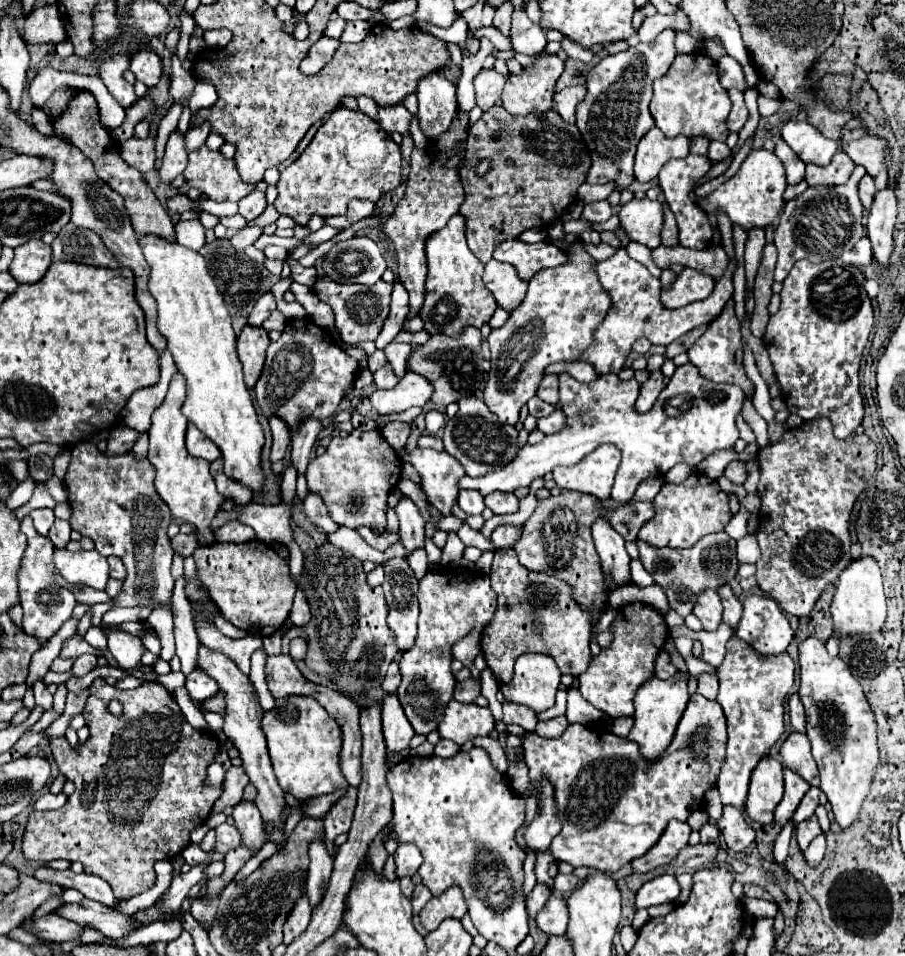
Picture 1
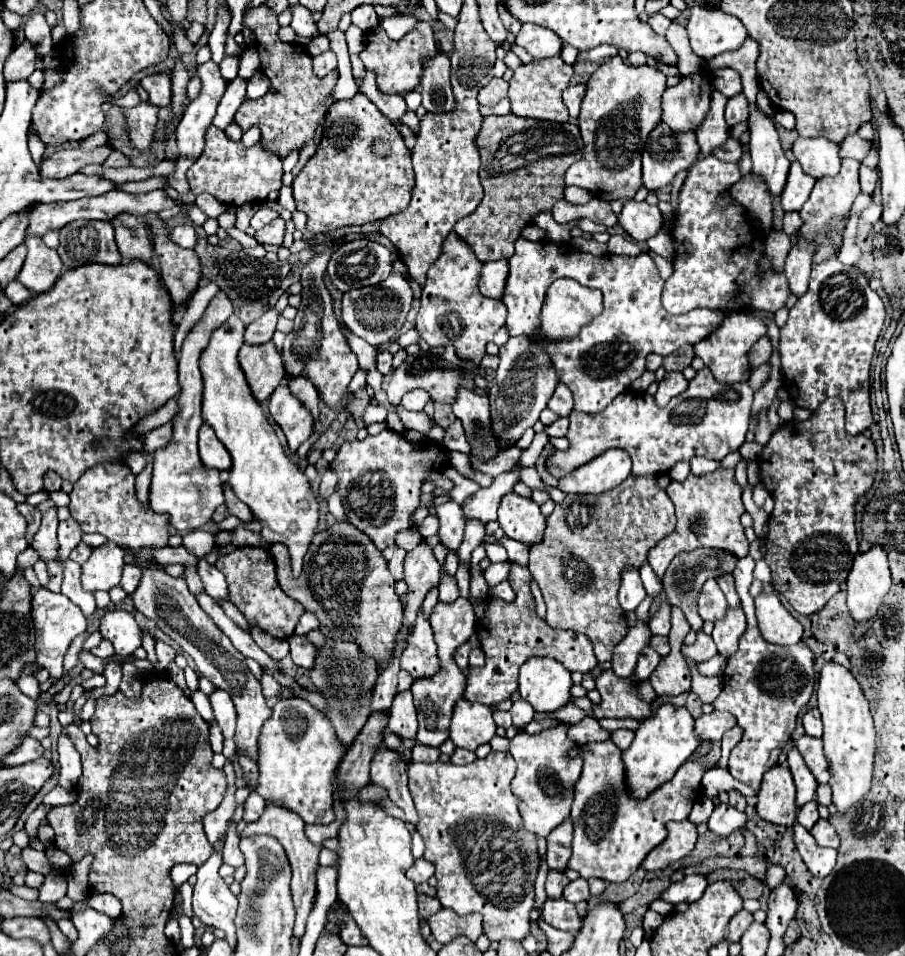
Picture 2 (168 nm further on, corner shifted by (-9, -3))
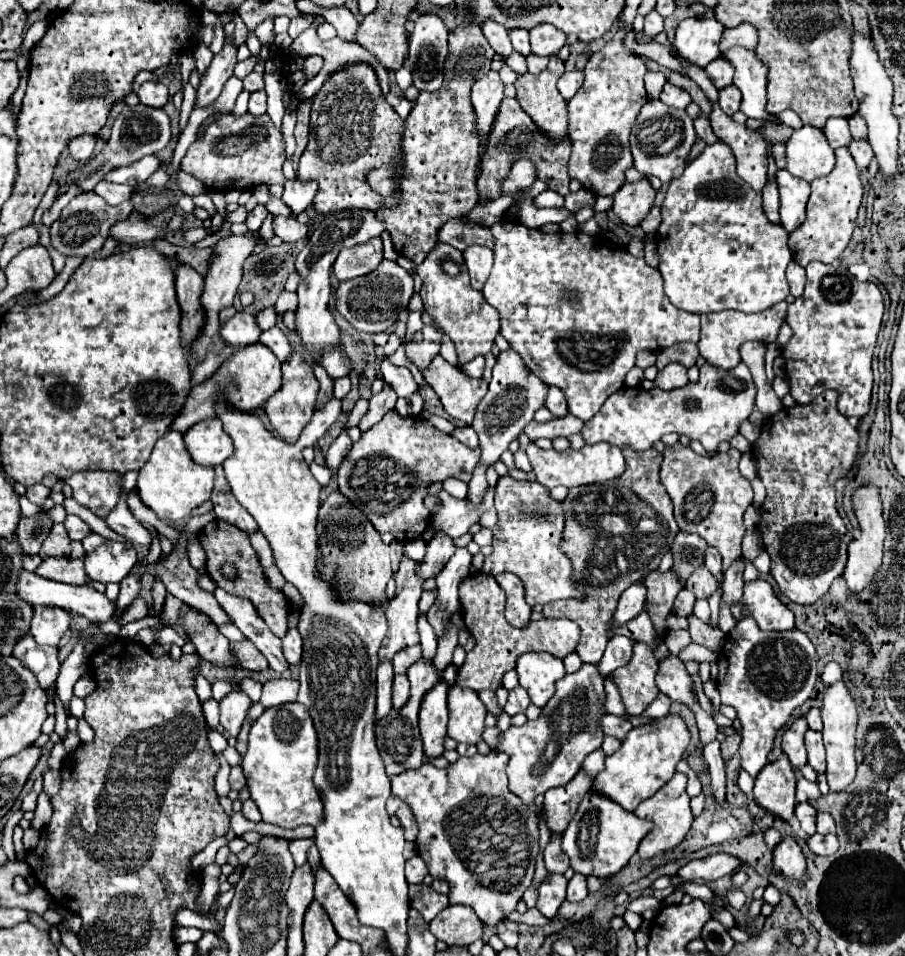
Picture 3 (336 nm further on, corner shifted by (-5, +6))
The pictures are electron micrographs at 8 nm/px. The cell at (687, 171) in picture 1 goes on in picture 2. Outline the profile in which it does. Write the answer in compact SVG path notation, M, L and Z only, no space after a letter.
M714 155L690 167L678 195L678 211L672 227L674 273L666 281L662 293L662 305L672 315L688 313L698 307L712 311L734 311L748 307L776 313L790 297L784 271L776 271L764 255L763 232L752 225L752 219L743 205L722 199L722 193L728 191L738 179L738 163L720 161Z

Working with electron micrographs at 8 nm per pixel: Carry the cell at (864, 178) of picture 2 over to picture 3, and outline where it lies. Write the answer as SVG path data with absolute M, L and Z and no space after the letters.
M852 140L850 146L848 146L850 154L854 156L856 164L858 164L858 170L866 170L874 158L874 152L870 148L868 142L858 142L858 140Z

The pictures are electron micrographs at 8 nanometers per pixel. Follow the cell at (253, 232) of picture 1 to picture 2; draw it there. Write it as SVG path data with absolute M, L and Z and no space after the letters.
M276 217L270 225L266 225L262 231L258 231L258 241L260 243L272 243L272 245L280 247L284 241L284 233L286 233L284 219Z

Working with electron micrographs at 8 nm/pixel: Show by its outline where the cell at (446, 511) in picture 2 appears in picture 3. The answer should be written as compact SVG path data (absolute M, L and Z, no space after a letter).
M434 534L434 538L430 538L428 542L422 566L418 566L418 574L424 578L438 574L442 566L450 560L454 550L456 550L454 538L446 538L446 534Z

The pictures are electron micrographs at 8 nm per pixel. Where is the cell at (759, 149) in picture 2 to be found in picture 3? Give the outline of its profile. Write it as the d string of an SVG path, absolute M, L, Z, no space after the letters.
M732 48L722 54L728 58L734 68L734 86L742 92L742 106L740 110L748 118L756 118L766 122L768 120L768 110L766 110L766 66L754 56L752 50L746 48Z

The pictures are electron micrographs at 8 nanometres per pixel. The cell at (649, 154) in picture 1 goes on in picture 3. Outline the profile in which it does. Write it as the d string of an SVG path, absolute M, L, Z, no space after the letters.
M648 100L642 112L638 114L630 136L634 168L644 176L658 176L662 182L670 182L684 170L686 158L694 142L696 142L696 130L686 110L670 108L660 100Z

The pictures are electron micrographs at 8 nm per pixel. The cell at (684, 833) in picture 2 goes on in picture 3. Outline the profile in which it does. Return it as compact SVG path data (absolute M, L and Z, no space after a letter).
M676 772L668 784L664 784L652 798L646 798L634 812L648 814L648 818L654 822L654 828L640 842L640 848L638 848L638 856L642 860L650 860L656 854L664 854L666 850L676 848L686 838L686 834L694 822L694 816L690 812L690 796L686 794L686 774Z

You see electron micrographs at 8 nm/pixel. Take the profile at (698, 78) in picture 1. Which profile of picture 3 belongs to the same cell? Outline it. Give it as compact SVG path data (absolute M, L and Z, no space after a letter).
M666 82L666 84L664 84L662 94L660 94L660 100L662 100L666 106L672 106L672 108L682 108L682 110L684 110L684 108L692 102L690 94L688 94L684 88L672 86L670 82Z

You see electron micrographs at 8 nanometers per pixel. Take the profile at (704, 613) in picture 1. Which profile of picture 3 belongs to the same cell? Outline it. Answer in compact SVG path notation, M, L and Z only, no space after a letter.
M700 566L686 582L686 588L690 592L694 592L696 598L710 598L714 594L714 590L718 590L718 580L710 574L710 570L706 570L706 566Z

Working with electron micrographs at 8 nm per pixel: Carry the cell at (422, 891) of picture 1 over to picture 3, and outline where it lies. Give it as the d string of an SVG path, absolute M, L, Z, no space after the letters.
M410 884L410 906L422 914L426 922L430 922L440 910L448 906L448 898L444 894L438 894L428 884Z

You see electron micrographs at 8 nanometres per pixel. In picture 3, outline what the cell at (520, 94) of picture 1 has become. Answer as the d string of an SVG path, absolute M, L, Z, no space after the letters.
M550 56L550 64L544 72L540 72L538 76L534 76L530 72L520 74L514 84L516 86L516 100L520 102L524 112L530 114L530 118L538 124L538 128L554 140L564 138L566 130L568 130L568 104L558 94L558 88L556 88L556 82L562 76L562 72L564 72L564 62L558 56Z

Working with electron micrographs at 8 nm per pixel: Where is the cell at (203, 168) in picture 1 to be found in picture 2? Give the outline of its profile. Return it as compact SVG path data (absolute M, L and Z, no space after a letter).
M210 127L206 131L206 147L190 167L188 181L194 195L210 193L228 207L242 207L246 203L266 201L270 191L280 191L282 175L282 159L276 151L264 149L260 143L244 147L242 141L230 141L222 129Z

